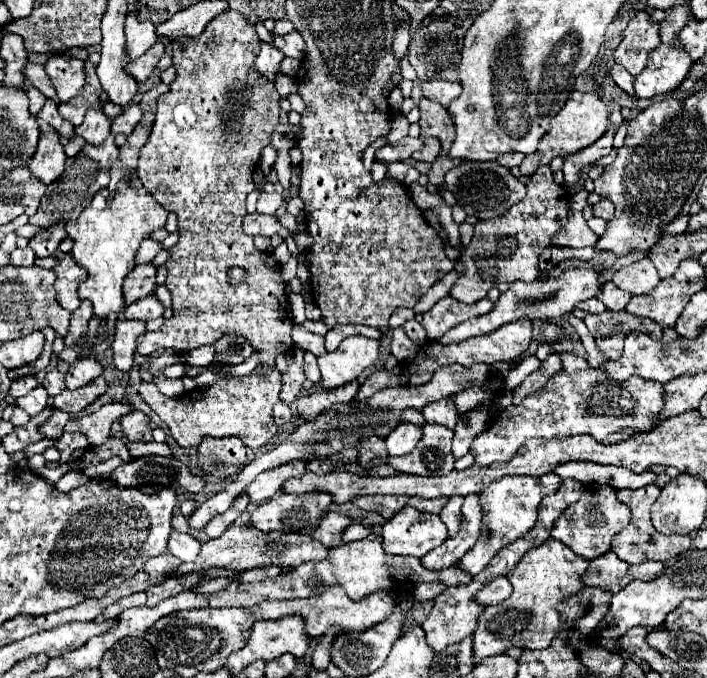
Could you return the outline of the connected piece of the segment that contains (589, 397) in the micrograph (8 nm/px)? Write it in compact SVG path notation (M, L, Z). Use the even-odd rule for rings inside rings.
M570 351L560 353L560 361L562 369L554 373L544 387L524 397L522 403L500 411L496 421L472 441L470 451L474 455L474 463L506 463L516 455L524 441L534 437L566 439L578 433L588 433L596 441L604 441L610 433L616 433L624 427L632 427L638 433L654 429L656 413L664 405L664 389L660 383L644 381L642 377L612 381L612 377L604 377L600 369L592 369L584 357Z

